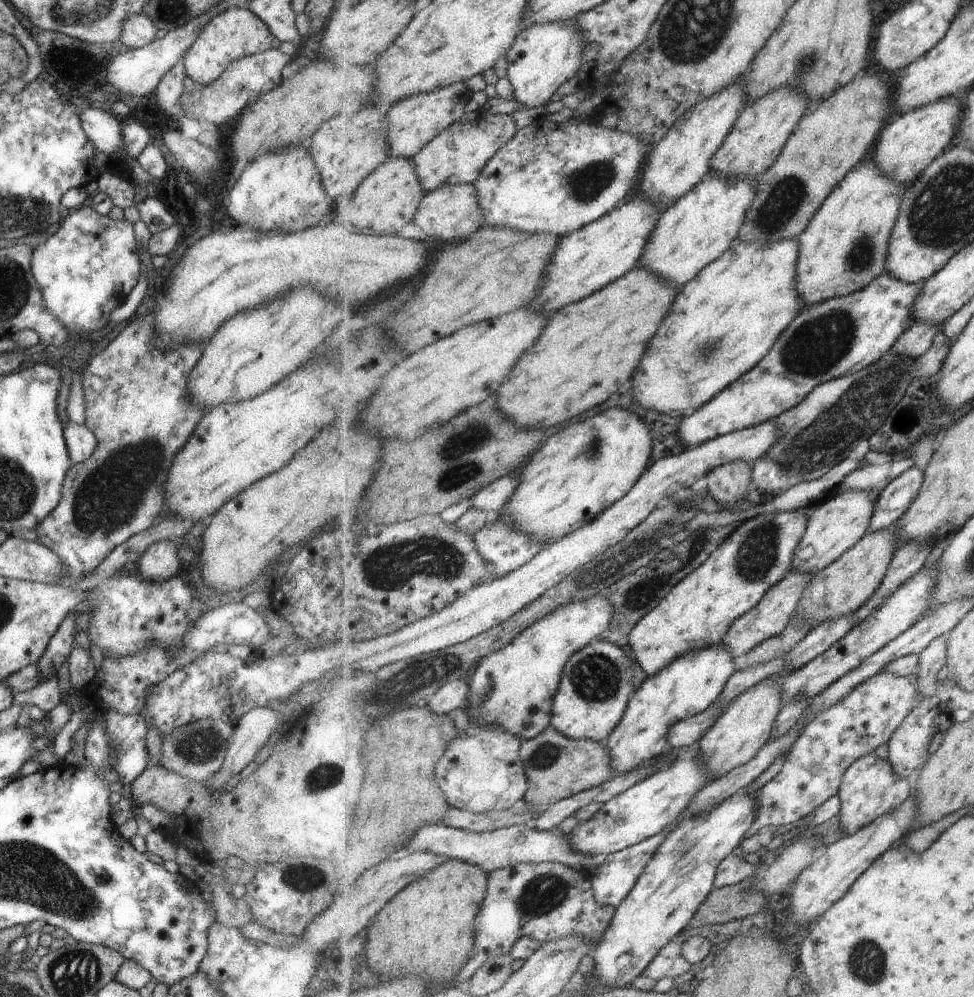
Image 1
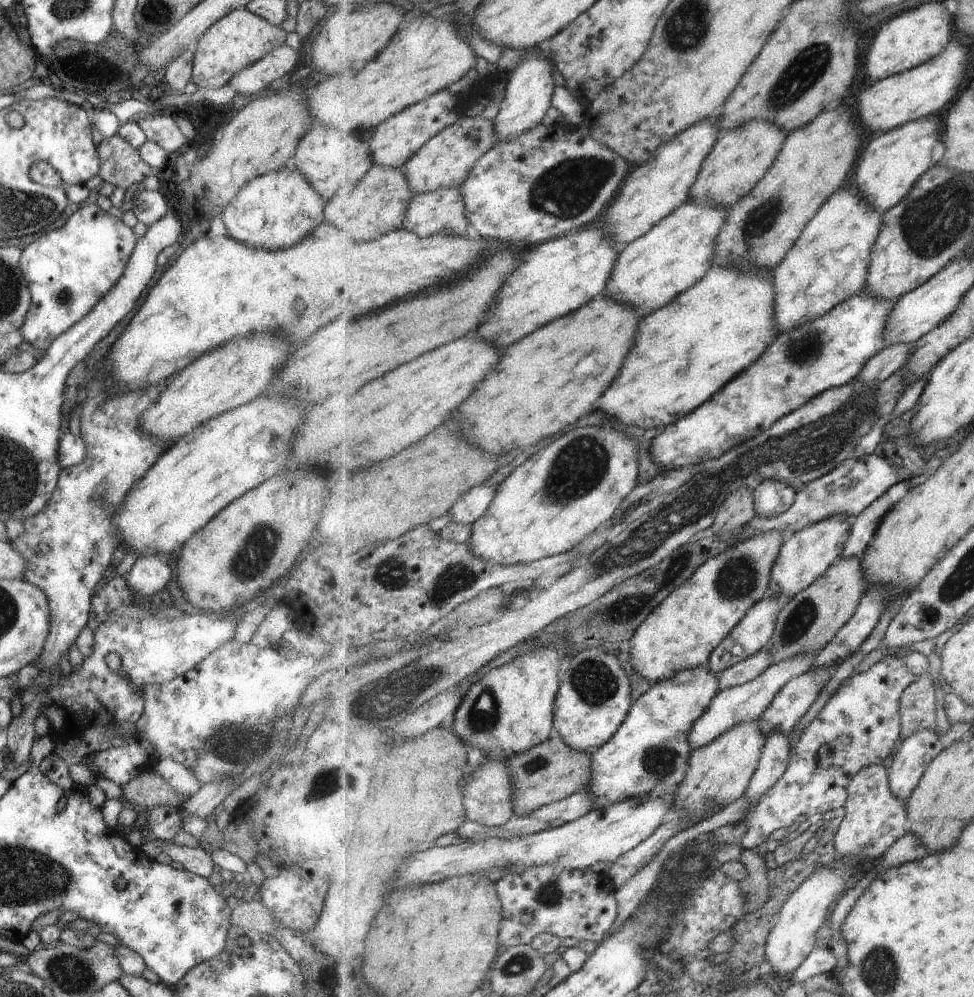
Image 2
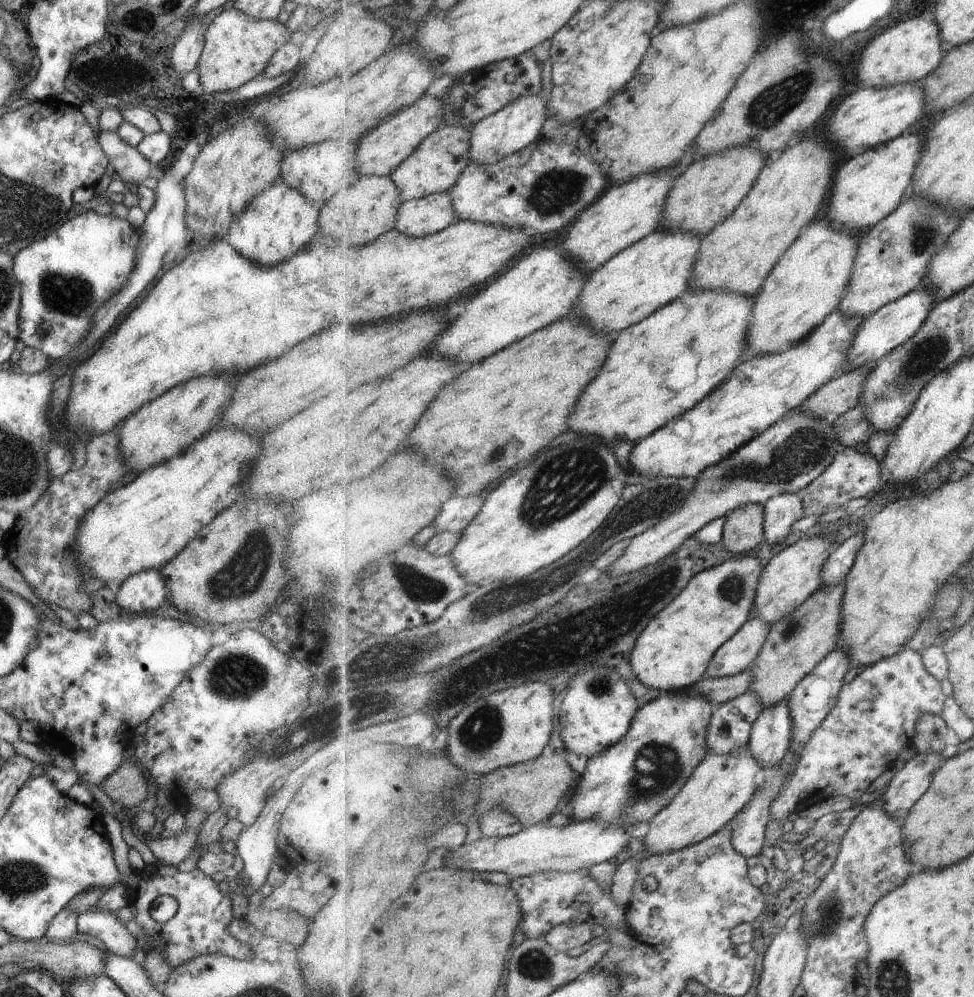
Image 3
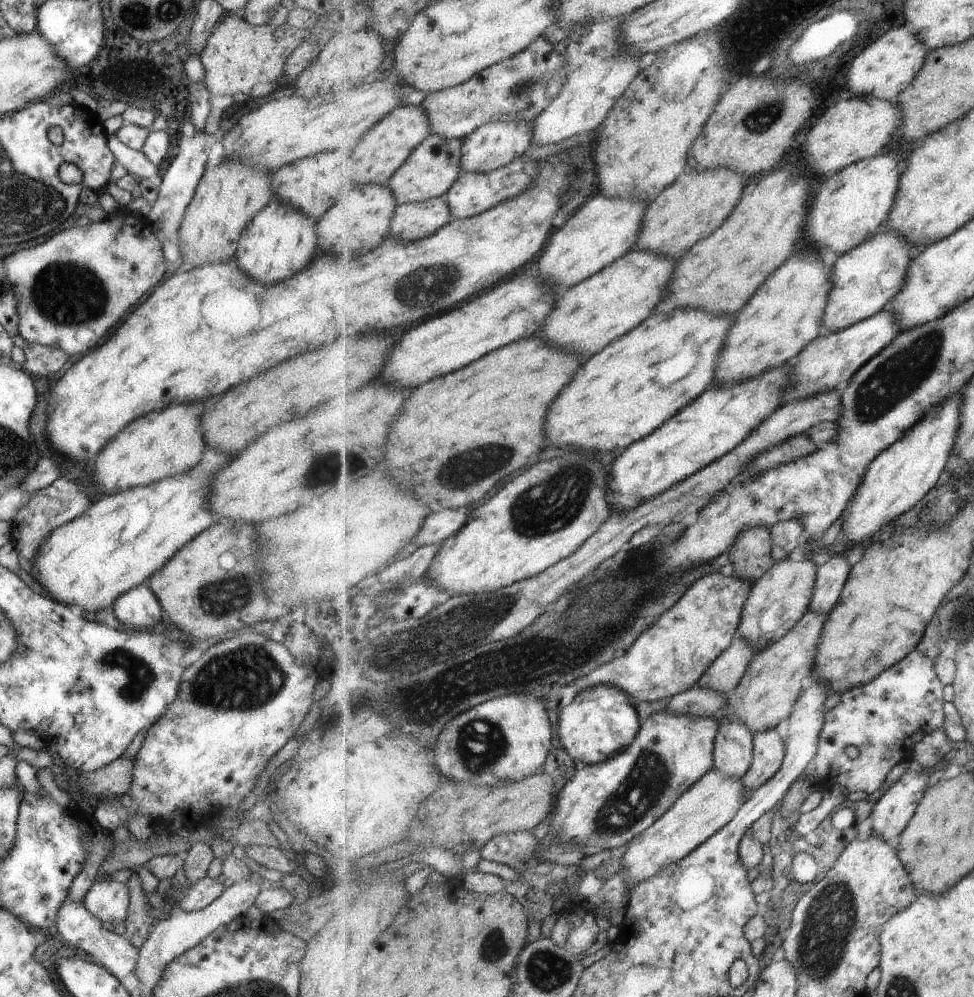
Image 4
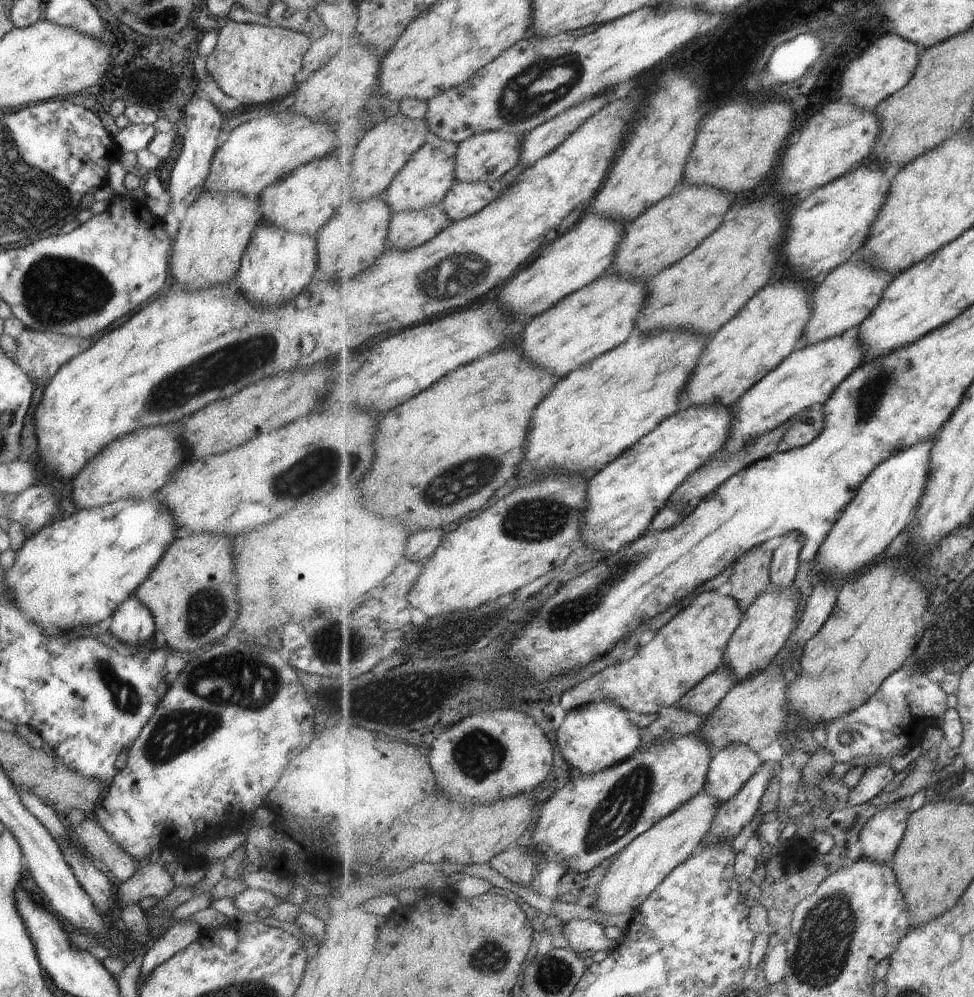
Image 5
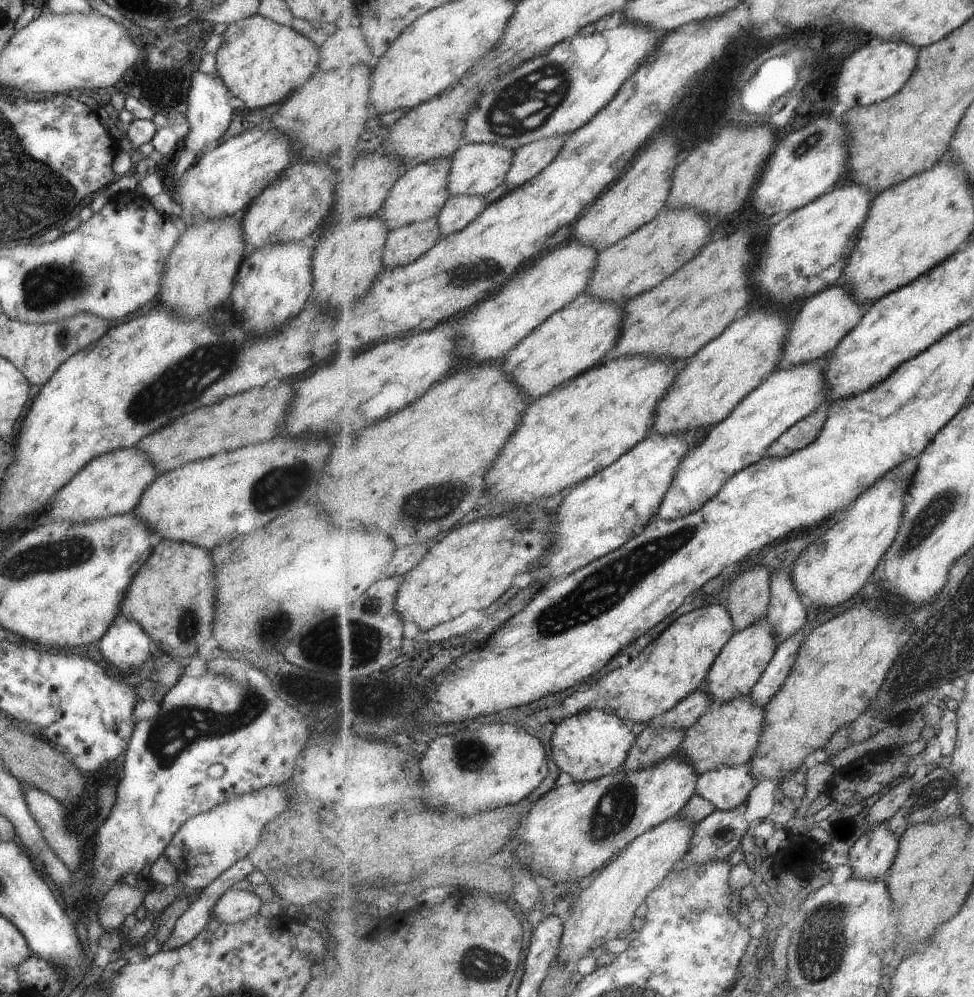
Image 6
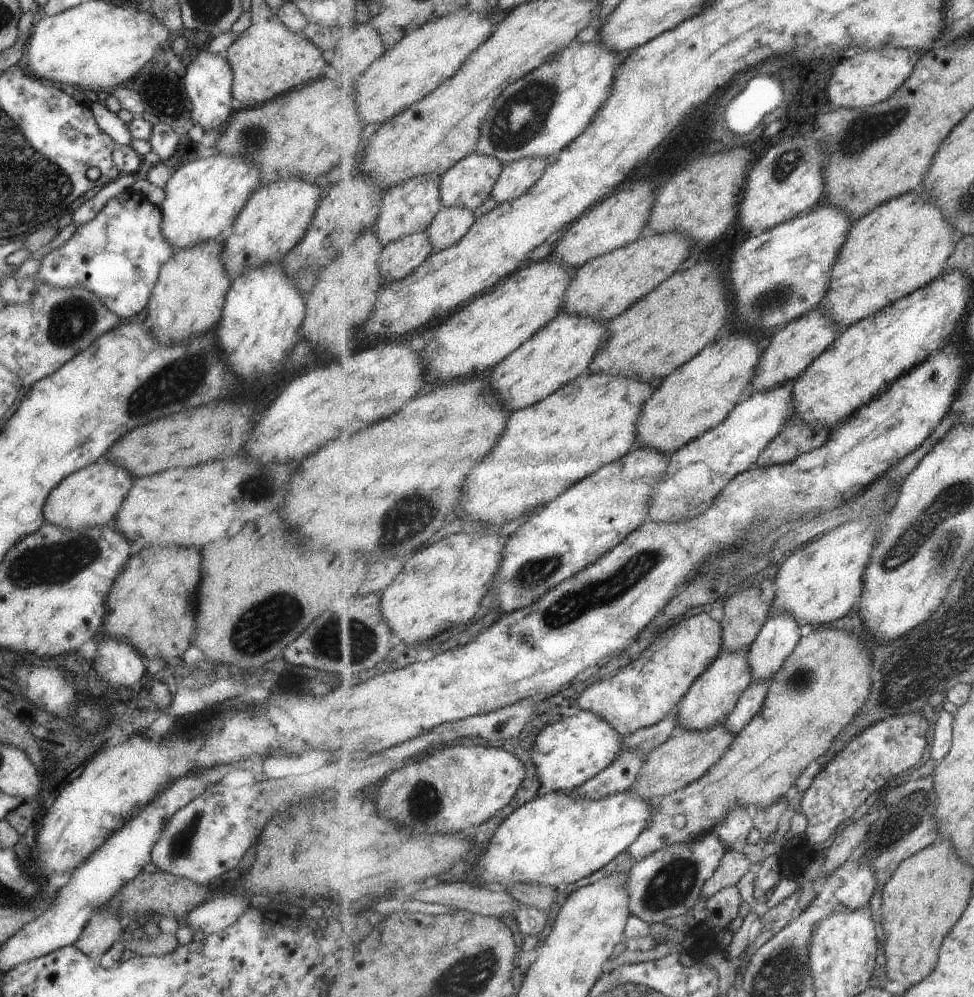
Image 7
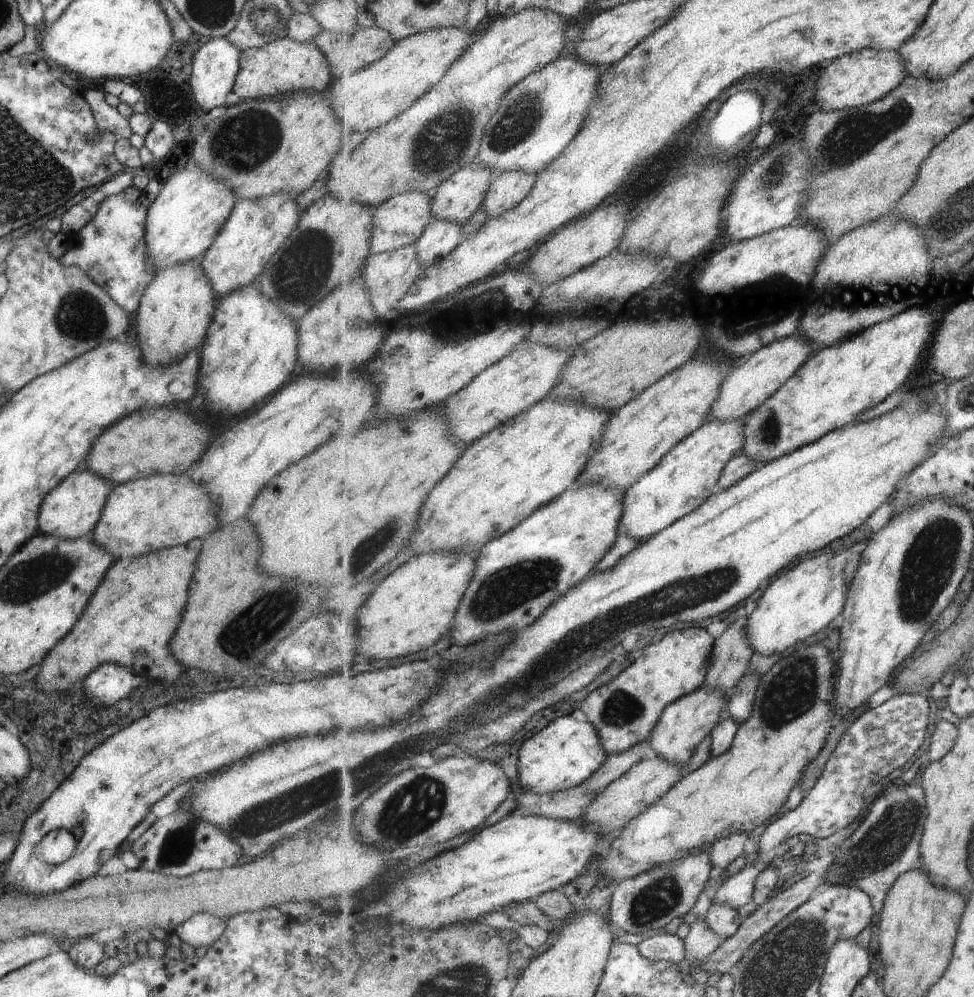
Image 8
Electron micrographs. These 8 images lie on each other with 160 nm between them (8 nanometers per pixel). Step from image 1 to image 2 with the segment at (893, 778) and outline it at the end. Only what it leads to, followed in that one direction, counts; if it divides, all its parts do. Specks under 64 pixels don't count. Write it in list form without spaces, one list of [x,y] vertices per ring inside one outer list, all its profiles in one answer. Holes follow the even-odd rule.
[[[870,765],[867,766],[867,768],[863,768],[862,772],[859,772],[857,776],[853,776],[853,780],[851,780],[851,784],[849,784],[849,792],[850,797],[847,800],[847,803],[845,804],[844,810],[845,810],[845,816],[843,817],[843,822],[841,822],[841,826],[839,826],[839,829],[837,830],[836,835],[836,841],[835,846],[837,846],[837,853],[838,857],[842,857],[845,862],[855,862],[855,864],[859,864],[859,862],[865,862],[864,868],[867,864],[872,866],[873,864],[877,864],[879,860],[882,859],[882,857],[887,853],[887,850],[897,842],[897,840],[900,840],[905,836],[905,834],[910,833],[911,825],[909,824],[910,817],[908,816],[907,811],[907,802],[901,801],[901,798],[898,798],[895,796],[895,794],[891,791],[890,788],[890,773],[886,768],[884,768],[882,765],[876,766],[876,765]]]

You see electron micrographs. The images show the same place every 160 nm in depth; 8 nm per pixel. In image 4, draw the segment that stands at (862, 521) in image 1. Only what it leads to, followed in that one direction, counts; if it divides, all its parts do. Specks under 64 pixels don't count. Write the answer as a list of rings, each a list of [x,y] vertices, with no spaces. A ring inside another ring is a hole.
[[[809,556],[799,562],[785,559],[773,564],[766,574],[751,586],[750,598],[743,609],[737,634],[752,646],[755,654],[787,636],[808,613],[818,567]]]

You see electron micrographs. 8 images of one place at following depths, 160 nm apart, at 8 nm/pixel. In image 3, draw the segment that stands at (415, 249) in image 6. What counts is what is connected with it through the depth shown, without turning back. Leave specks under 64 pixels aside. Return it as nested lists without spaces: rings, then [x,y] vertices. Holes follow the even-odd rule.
[[[449,192],[407,201],[398,212],[397,230],[410,237],[437,234],[459,220]]]

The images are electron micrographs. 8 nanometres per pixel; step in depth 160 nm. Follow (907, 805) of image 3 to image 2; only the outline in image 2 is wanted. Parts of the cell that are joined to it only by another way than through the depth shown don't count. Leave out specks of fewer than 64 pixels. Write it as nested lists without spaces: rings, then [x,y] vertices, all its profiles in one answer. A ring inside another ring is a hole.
[[[921,730],[913,736],[901,737],[888,769],[891,791],[901,801],[911,799],[931,762],[946,750],[939,737],[933,730]]]

